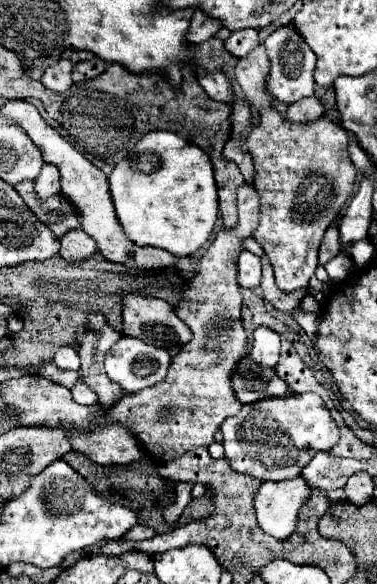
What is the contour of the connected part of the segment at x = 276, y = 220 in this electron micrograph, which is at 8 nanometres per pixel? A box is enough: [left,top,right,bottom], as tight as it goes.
[236,46,356,292]

